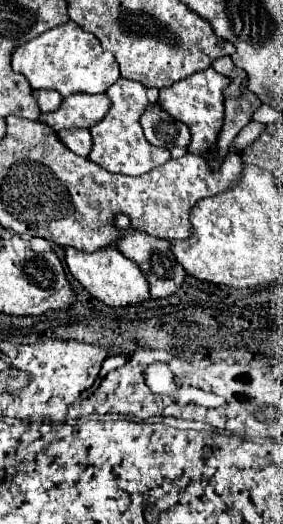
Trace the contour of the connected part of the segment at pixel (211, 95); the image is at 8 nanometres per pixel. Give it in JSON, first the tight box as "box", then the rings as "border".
{"box":[157,67,231,159],"border":[[[213,67],[193,73],[191,77],[177,81],[173,87],[169,89],[159,89],[157,95],[157,103],[159,107],[169,113],[171,117],[183,121],[189,129],[191,129],[191,145],[187,151],[191,153],[201,153],[205,159],[213,159],[217,155],[215,151],[215,141],[217,135],[223,127],[223,91],[227,89],[227,85],[231,83],[229,77],[217,73]]]}

